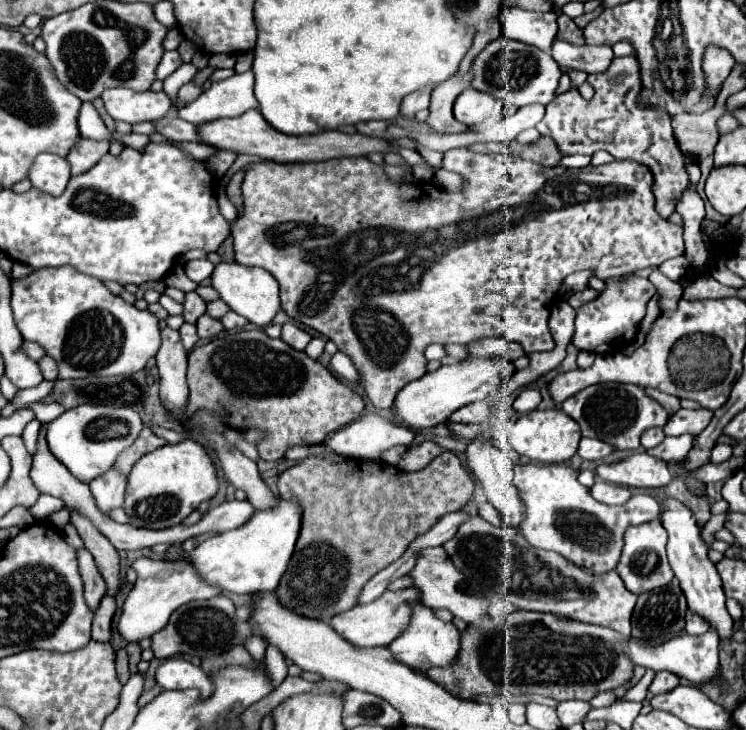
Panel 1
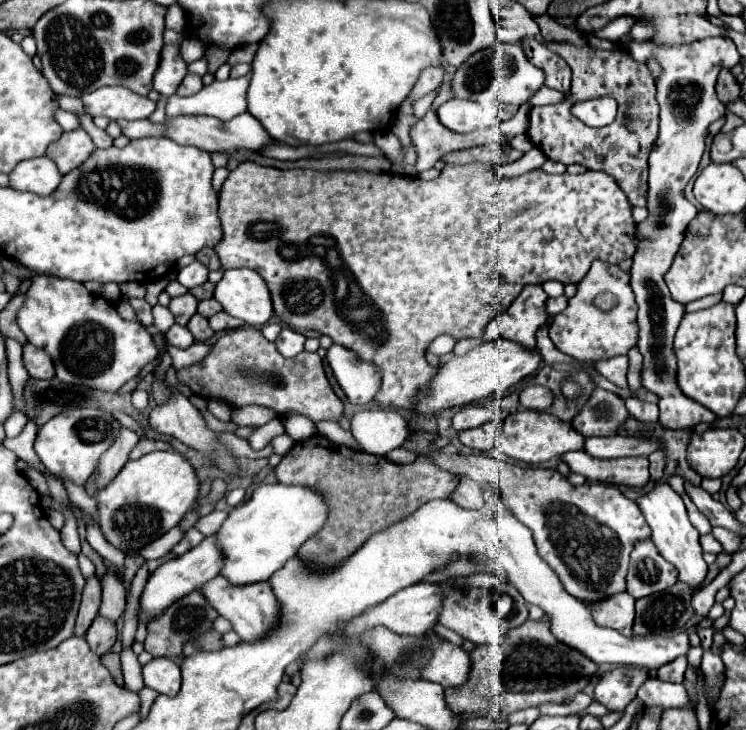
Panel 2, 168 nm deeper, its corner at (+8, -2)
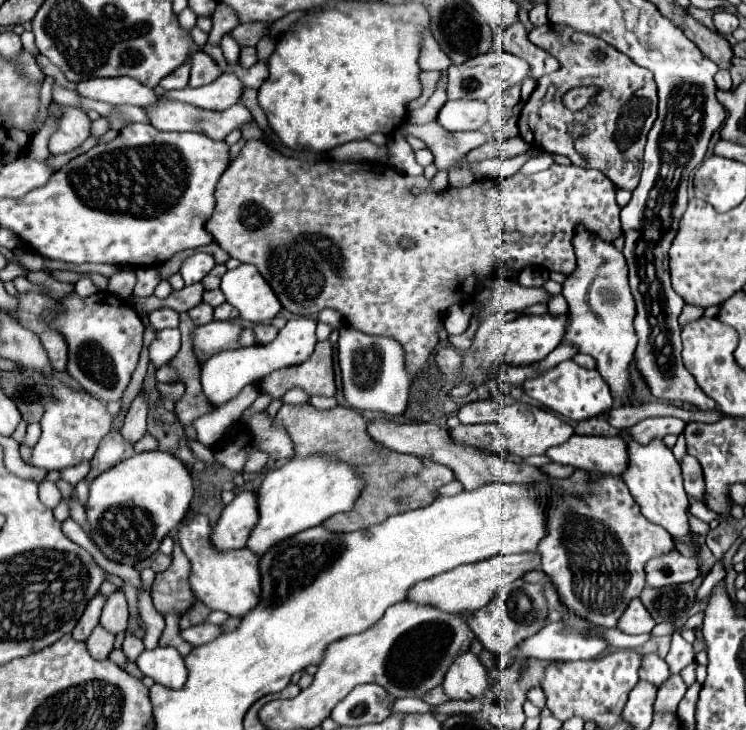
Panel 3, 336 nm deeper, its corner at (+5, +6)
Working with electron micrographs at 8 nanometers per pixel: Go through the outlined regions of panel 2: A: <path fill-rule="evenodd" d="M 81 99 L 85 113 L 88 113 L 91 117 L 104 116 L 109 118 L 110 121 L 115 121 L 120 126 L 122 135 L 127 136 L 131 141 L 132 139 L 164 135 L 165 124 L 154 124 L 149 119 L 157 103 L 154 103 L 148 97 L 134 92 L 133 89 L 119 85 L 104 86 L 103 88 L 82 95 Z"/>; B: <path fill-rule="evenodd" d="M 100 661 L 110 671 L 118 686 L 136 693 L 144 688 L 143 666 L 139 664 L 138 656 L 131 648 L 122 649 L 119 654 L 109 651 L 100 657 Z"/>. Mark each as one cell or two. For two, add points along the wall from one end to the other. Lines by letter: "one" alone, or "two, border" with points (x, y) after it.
A: two, border (148, 119), (130, 120), (118, 118), (114, 120)
B: two, border (119, 654), (120, 668), (125, 686)

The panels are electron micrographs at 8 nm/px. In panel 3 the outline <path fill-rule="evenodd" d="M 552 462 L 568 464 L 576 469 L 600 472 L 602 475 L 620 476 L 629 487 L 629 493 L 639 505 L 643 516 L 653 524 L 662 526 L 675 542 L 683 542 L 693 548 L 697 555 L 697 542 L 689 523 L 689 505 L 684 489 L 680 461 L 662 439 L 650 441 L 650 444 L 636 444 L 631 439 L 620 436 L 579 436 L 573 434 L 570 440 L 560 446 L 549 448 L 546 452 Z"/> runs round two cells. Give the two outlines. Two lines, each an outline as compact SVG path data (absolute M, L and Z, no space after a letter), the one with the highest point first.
M573 434L570 440L560 446L549 448L546 452L552 462L568 464L576 469L600 472L602 475L620 476L629 464L628 441L620 436L579 436Z
M662 439L650 441L650 444L636 444L628 441L628 468L623 472L622 480L629 487L629 493L639 505L643 516L653 524L662 526L675 542L683 542L693 548L693 555L697 555L697 542L689 523L689 505L687 493L684 489L680 461L670 448L663 444Z

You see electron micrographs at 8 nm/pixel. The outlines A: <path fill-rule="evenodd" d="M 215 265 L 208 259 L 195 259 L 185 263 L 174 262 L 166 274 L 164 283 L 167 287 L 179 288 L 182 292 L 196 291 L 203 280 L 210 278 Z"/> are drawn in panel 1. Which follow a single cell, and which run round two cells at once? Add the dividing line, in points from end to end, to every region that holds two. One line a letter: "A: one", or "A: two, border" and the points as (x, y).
A: two, border (183, 263), (183, 271), (199, 284)

